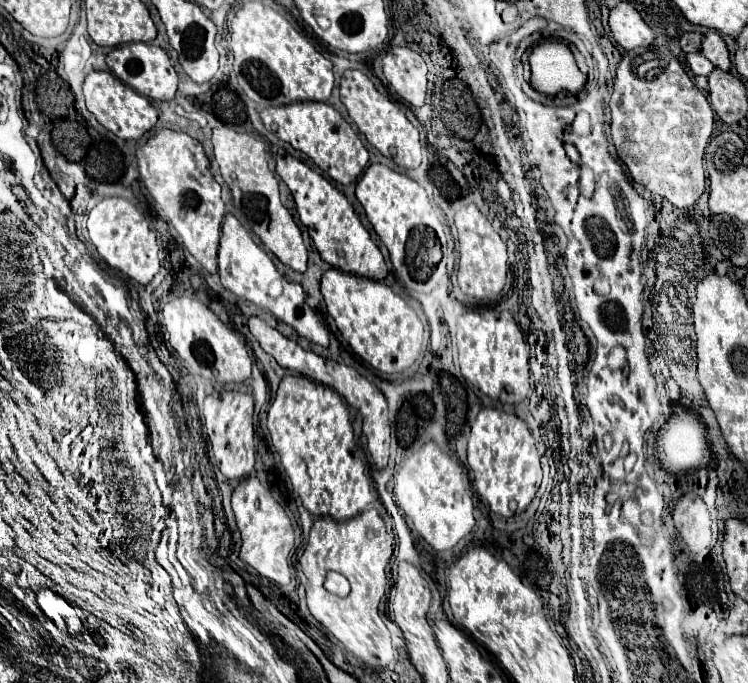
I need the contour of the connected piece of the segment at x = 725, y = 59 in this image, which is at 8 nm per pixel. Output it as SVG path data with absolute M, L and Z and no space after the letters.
M716 31L706 33L704 41L702 41L702 53L722 71L730 69L730 57L728 57L728 49L726 43L722 41L722 37Z

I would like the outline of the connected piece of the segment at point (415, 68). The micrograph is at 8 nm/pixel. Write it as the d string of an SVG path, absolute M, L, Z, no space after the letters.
M392 47L386 51L382 63L384 77L392 89L406 103L410 103L410 107L422 107L428 83L428 69L424 59L408 47Z

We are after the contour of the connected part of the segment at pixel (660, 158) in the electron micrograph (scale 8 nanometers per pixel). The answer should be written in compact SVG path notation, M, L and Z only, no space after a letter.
M638 47L622 57L614 77L610 115L616 153L626 163L632 179L644 185L650 193L662 195L676 207L692 207L704 193L704 149L712 137L714 115L704 93L694 85L680 61L672 57L668 47Z

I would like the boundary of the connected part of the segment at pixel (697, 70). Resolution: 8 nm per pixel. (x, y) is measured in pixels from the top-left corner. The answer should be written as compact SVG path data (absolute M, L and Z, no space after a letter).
M700 51L686 55L686 63L688 63L690 69L694 71L694 75L708 75L708 73L712 73L712 69L714 69L714 65L712 65Z

